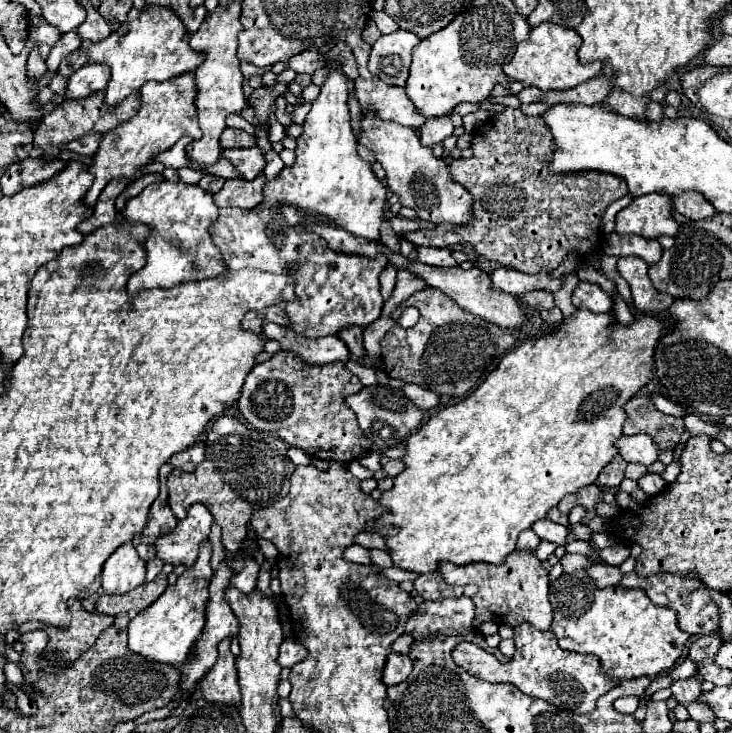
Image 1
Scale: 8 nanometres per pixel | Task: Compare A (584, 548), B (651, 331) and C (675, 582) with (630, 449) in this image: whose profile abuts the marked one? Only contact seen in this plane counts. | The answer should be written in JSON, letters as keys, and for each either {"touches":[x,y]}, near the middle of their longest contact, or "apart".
{"A":"apart","B":{"touches":[616,442]},"C":"apart"}

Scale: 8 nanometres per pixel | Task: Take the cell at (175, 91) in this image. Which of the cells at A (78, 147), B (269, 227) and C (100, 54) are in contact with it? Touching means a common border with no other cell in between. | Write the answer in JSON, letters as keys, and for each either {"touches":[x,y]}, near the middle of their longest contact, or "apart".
{"A":{"touches":[99,145]},"B":"apart","C":{"touches":[166,80]}}

